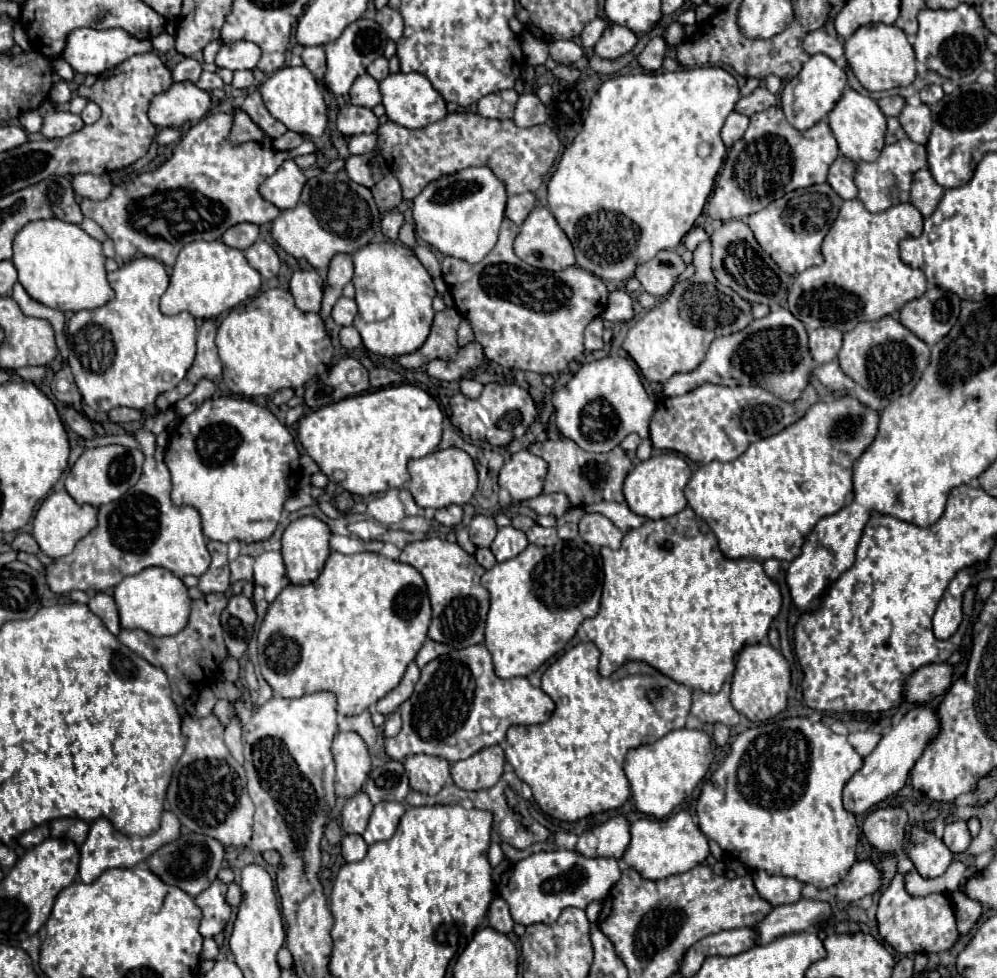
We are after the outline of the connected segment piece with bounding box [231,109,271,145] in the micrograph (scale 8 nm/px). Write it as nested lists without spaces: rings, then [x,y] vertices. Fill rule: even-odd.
[[[235,109],[235,121],[231,131],[231,141],[243,143],[243,141],[259,141],[261,145],[271,145],[271,139],[249,119],[249,115],[241,109]]]

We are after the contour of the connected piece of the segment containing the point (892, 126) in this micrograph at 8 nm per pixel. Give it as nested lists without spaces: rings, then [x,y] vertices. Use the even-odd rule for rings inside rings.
[[[889,117],[887,119],[887,135],[885,135],[885,141],[887,143],[895,143],[895,141],[901,141],[901,139],[905,139],[907,135],[905,135],[905,131],[903,131],[903,127],[899,125],[899,119],[897,117]]]

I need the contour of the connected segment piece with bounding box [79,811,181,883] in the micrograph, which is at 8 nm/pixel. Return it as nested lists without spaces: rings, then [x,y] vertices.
[[[165,811],[163,817],[161,817],[159,831],[153,833],[153,835],[147,835],[147,837],[129,837],[129,835],[117,831],[109,819],[97,819],[97,821],[91,823],[89,837],[81,845],[79,875],[81,875],[83,883],[91,883],[91,881],[95,881],[95,877],[99,877],[107,869],[113,869],[113,867],[135,867],[137,863],[143,863],[145,859],[149,859],[163,845],[167,845],[171,841],[177,841],[179,835],[181,835],[181,823],[179,823],[179,819],[177,819],[177,815],[173,811]]]

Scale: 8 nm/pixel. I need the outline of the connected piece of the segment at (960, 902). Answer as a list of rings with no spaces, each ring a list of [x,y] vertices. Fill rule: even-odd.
[[[957,889],[955,893],[951,893],[951,899],[953,899],[955,913],[957,913],[957,929],[961,935],[967,935],[973,923],[981,915],[981,903],[971,899],[963,889]]]

